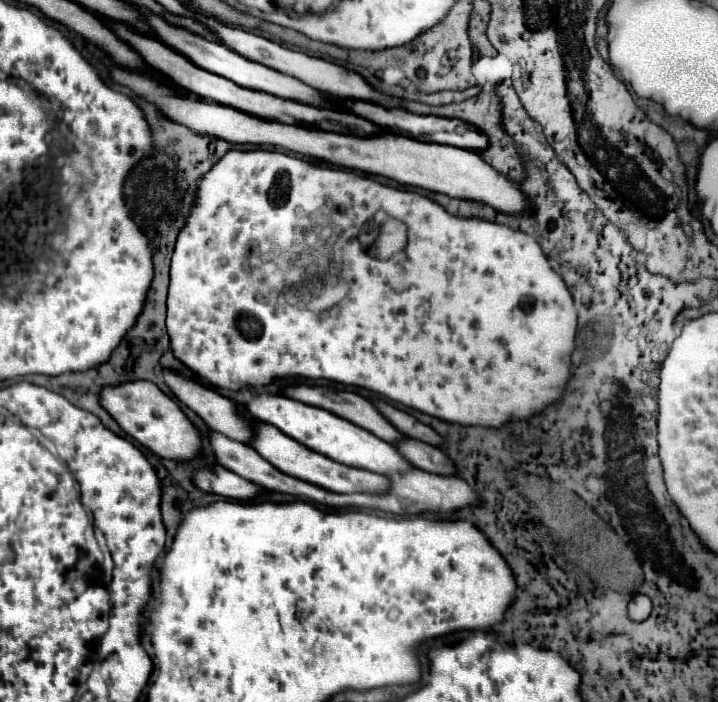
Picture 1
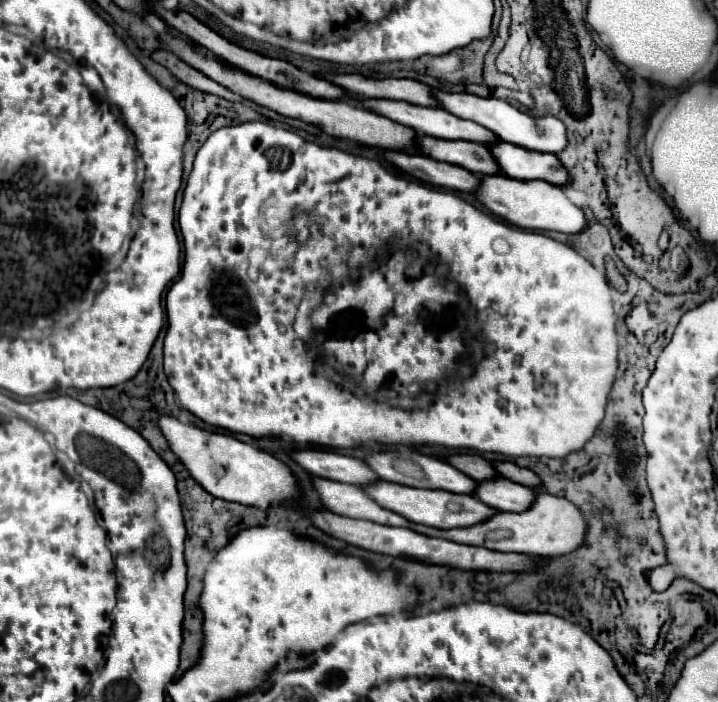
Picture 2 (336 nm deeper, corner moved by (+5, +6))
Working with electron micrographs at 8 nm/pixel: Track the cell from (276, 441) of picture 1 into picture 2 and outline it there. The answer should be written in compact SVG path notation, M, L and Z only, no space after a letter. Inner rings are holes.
M385 480L377 482L377 486L371 486L371 488L367 486L365 492L373 494L373 498L377 498L377 502L383 508L397 512L415 524L425 524L425 526L433 526L433 528L441 528L441 530L475 526L475 524L489 520L493 514L499 514L495 508L483 504L475 496L449 494L443 490L417 490L417 488L409 488L409 486L401 486L401 484L393 484L393 482L385 482Z

